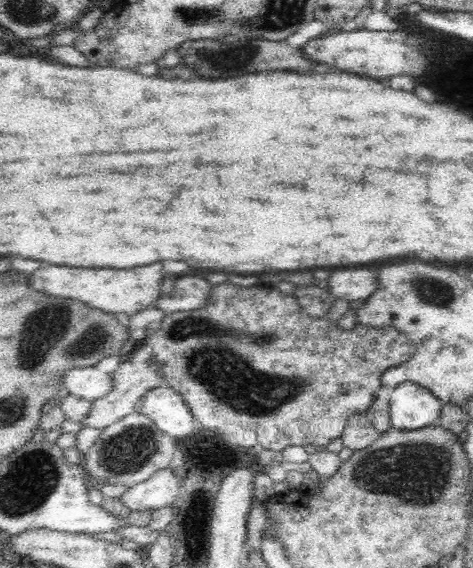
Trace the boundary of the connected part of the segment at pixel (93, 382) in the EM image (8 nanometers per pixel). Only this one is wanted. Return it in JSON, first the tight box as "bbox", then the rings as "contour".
{"bbox":[63,350,131,403],"contour":[[[131,350],[125,354],[114,354],[99,360],[86,368],[67,370],[63,380],[63,393],[74,395],[89,403],[105,397],[113,387],[111,374],[116,371],[120,363],[130,359]]]}

